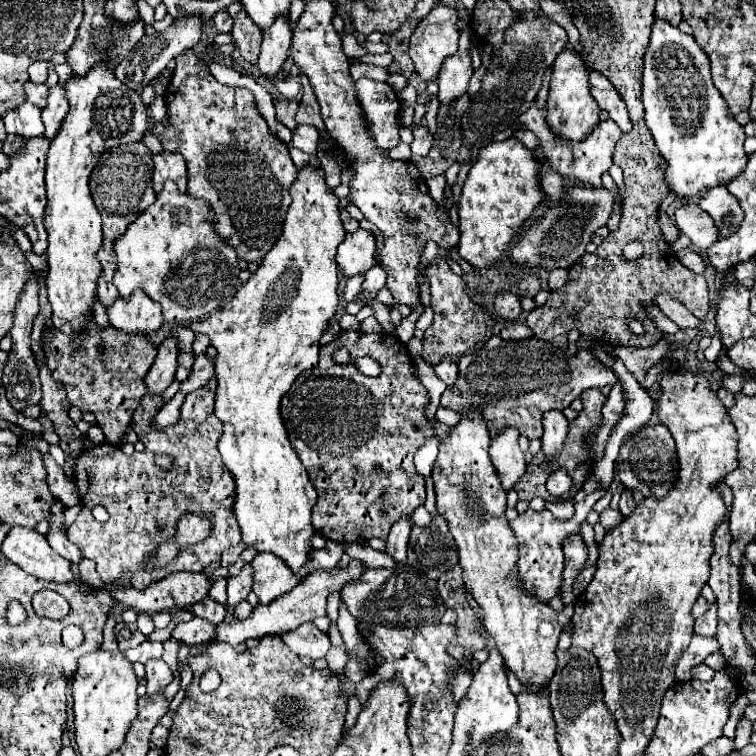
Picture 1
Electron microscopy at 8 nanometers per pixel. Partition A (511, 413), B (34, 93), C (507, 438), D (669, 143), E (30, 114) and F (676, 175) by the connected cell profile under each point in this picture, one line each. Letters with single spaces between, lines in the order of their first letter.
A
B
C
D F
E

